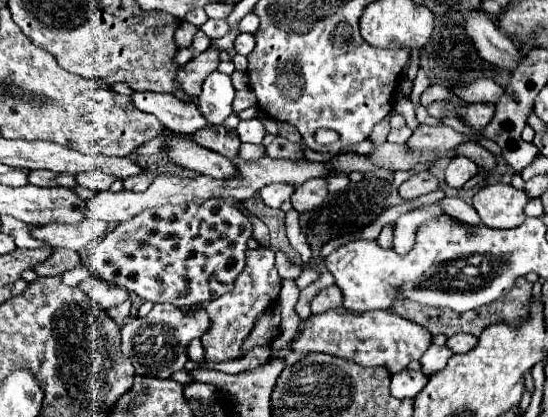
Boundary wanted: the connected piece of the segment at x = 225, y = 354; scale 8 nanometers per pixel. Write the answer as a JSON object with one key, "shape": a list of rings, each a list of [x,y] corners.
{"shape":[[[254,248],[248,250],[248,260],[240,276],[236,278],[234,290],[216,298],[208,300],[202,306],[190,306],[190,308],[180,308],[182,312],[194,312],[196,308],[202,308],[208,312],[210,318],[210,328],[202,334],[202,344],[204,344],[204,362],[206,364],[216,364],[216,362],[228,362],[228,360],[238,360],[244,356],[242,344],[248,340],[254,320],[262,316],[262,312],[270,310],[278,302],[278,294],[282,288],[282,278],[276,272],[274,266],[274,254],[266,248]]]}

